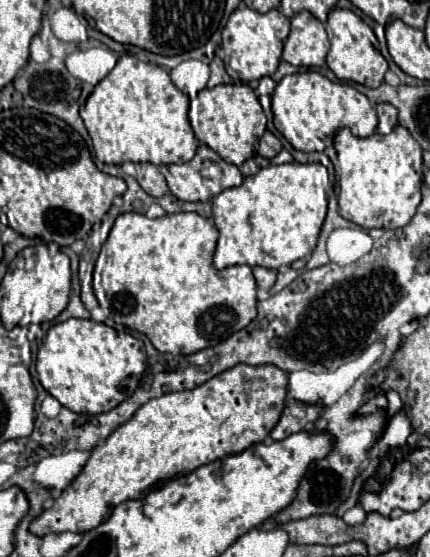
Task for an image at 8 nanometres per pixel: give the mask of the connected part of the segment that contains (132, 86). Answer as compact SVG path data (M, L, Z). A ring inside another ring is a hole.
M121 55L113 71L95 85L93 93L80 107L79 114L91 135L95 157L103 163L187 163L199 143L189 125L189 97L169 79L169 73L133 55Z

